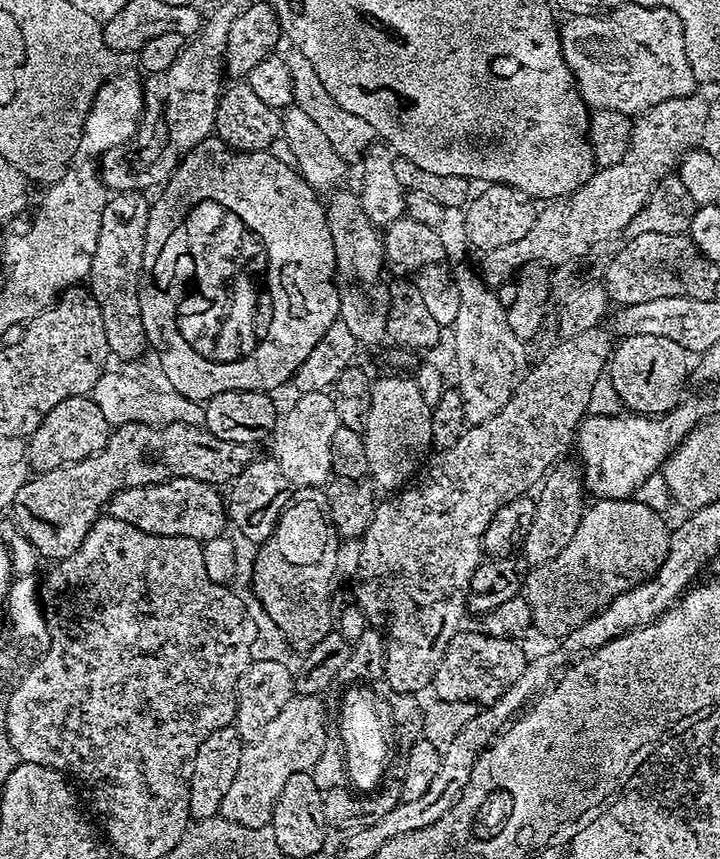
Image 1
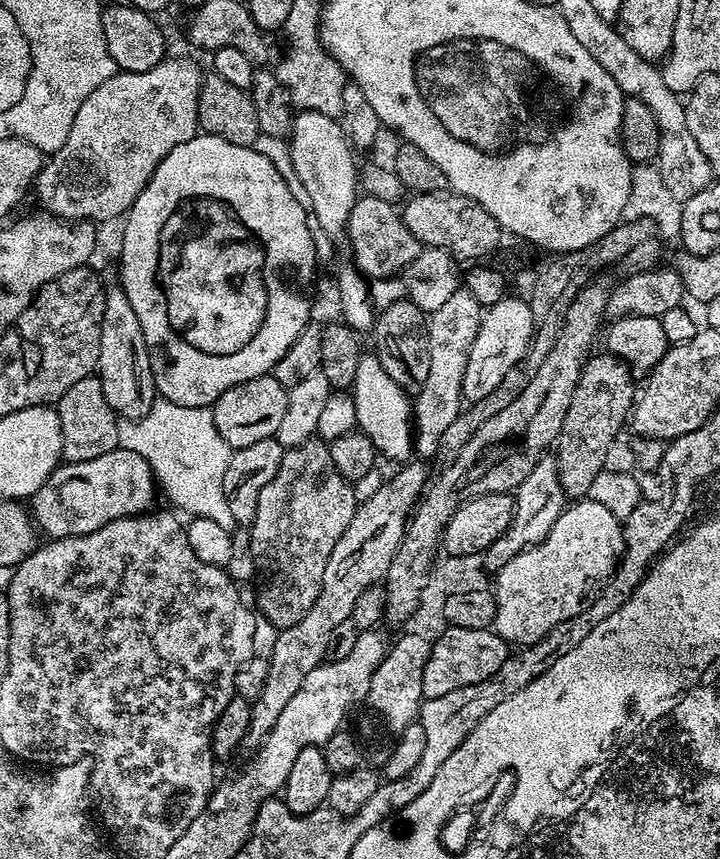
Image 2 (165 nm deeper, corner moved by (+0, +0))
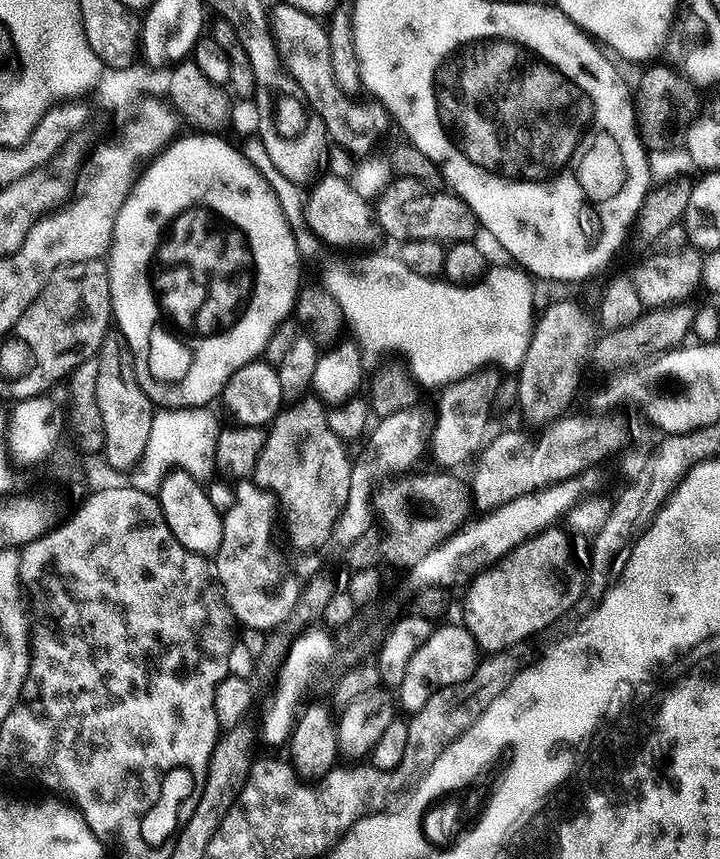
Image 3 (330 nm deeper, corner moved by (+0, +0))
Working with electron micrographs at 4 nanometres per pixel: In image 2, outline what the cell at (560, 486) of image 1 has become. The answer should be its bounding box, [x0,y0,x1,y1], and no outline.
[554,353,638,500]

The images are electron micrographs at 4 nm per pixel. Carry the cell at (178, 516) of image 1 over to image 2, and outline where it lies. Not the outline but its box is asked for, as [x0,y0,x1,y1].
[30,446,158,540]

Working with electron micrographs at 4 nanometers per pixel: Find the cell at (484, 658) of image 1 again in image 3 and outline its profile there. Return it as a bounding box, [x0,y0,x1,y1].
[398,623,482,714]

